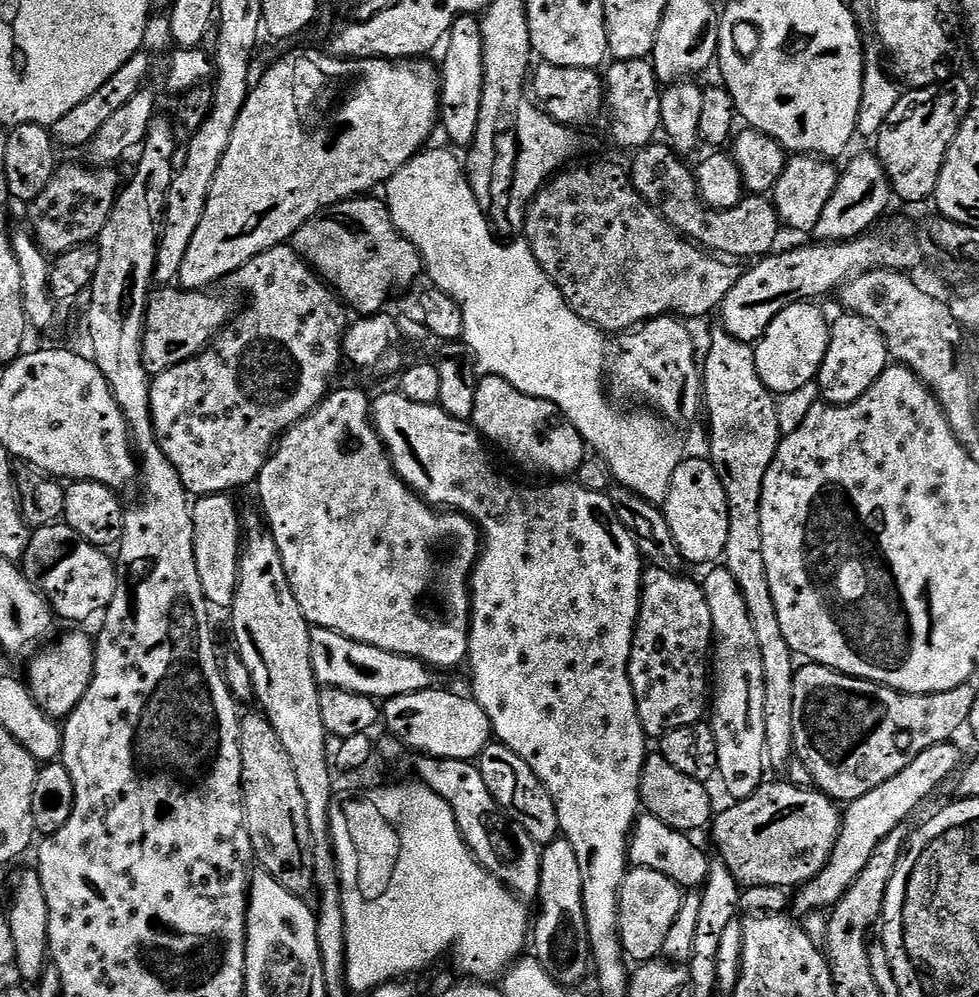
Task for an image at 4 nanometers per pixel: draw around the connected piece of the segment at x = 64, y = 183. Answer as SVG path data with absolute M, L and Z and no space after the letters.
M61 163L46 182L46 190L27 205L30 231L46 254L59 254L83 244L99 241L122 187L112 166L87 166Z

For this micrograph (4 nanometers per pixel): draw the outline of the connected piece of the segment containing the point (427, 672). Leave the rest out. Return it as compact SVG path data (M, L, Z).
M312 628L310 634L310 662L314 666L316 683L326 688L341 688L356 694L370 696L377 702L383 702L401 696L414 694L433 687L433 669L402 654L378 650L366 642L346 638L334 630Z

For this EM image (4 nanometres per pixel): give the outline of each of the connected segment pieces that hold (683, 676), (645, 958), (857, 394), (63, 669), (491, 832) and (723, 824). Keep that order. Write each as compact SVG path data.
M645 567L640 581L640 613L630 650L628 673L634 690L638 718L649 738L659 738L670 730L699 724L710 708L710 653L714 648L710 606L703 587L680 572Z
M629 867L622 878L620 887L620 945L624 948L625 957L629 961L636 960L637 965L657 959L663 953L666 934L670 926L674 926L674 918L678 918L678 910L682 910L685 893L666 874L658 874L658 870Z
M851 314L843 315L831 321L826 358L822 358L822 366L814 381L820 388L821 401L826 404L858 402L858 398L862 398L862 394L866 394L866 390L870 390L870 386L874 386L874 382L878 382L878 378L882 378L882 374L890 366L888 347L879 330L866 318Z
M68 632L61 640L55 640L31 657L26 683L43 712L53 718L67 718L90 686L96 646L93 637L84 632Z
M421 755L416 764L419 783L434 790L454 810L458 830L474 858L491 876L496 876L515 892L521 900L532 902L539 894L539 866L541 849L498 806L494 794L490 794L479 767L471 760L437 760L435 756Z
M791 782L783 783L761 784L757 792L750 794L750 798L729 803L730 806L725 812L717 811L710 825L712 840L720 851L717 852L719 860L727 866L730 874L734 874L734 878L745 889L792 887L795 889L812 880L832 857L842 819L837 801L825 796L815 787L800 788Z

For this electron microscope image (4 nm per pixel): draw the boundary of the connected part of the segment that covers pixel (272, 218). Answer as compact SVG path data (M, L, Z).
M327 51L292 52L272 64L264 72L260 81L251 85L246 106L242 106L242 114L238 114L238 122L234 122L234 130L230 134L230 146L226 146L226 154L222 154L222 162L218 166L218 174L214 174L214 182L210 186L210 194L206 202L206 210L202 210L202 222L198 222L198 230L194 230L194 238L190 238L190 246L186 246L186 258L182 258L182 270L178 277L179 287L187 290L204 290L215 280L231 277L258 254L280 244L288 244L294 233L312 216L338 204L342 200L363 197L371 188L387 185L402 166L409 164L429 143L428 135L438 124L440 115L440 80L435 67L424 64L428 62L409 62L407 60L340 60L337 56L329 56Z

